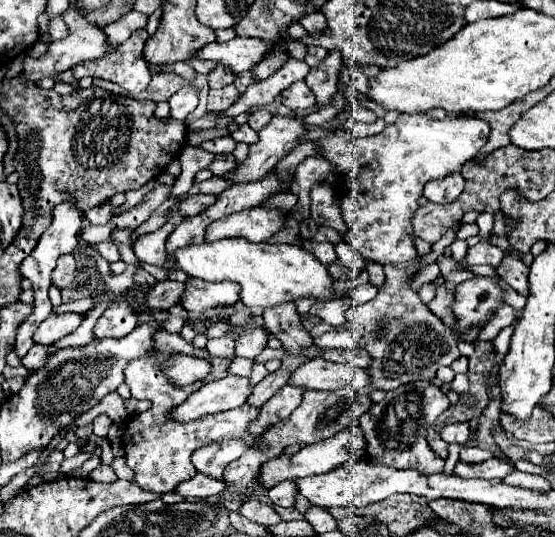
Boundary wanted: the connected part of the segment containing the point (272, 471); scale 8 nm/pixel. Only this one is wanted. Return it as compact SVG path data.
M352 425L348 429L342 429L340 433L336 433L334 437L326 439L326 441L320 441L320 443L314 443L314 445L308 445L308 447L302 447L292 459L288 459L286 455L280 455L272 461L266 461L260 469L260 475L258 475L258 481L270 489L272 485L278 485L280 481L290 481L290 479L300 479L300 477L312 477L312 475L324 475L336 467L340 467L342 463L350 461L350 459L358 459L366 453L366 441L364 441L364 433L360 433L360 425Z

